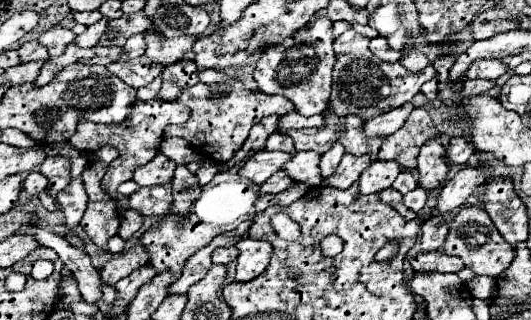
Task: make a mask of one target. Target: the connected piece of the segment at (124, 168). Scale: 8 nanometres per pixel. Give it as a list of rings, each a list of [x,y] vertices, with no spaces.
[[[148,100],[148,102],[136,102],[132,106],[132,112],[130,116],[122,122],[122,124],[94,124],[94,122],[86,122],[82,120],[74,132],[74,136],[70,138],[70,144],[80,150],[80,152],[96,152],[100,150],[102,146],[112,146],[118,150],[118,158],[108,166],[108,172],[104,176],[104,190],[114,196],[114,200],[118,200],[118,210],[124,212],[128,208],[128,198],[126,196],[120,196],[116,194],[116,188],[118,184],[130,180],[132,172],[150,162],[156,154],[158,154],[158,148],[160,148],[160,142],[162,142],[162,132],[168,124],[184,124],[190,116],[190,110],[186,106],[182,106],[180,102],[164,102],[164,100]]]

